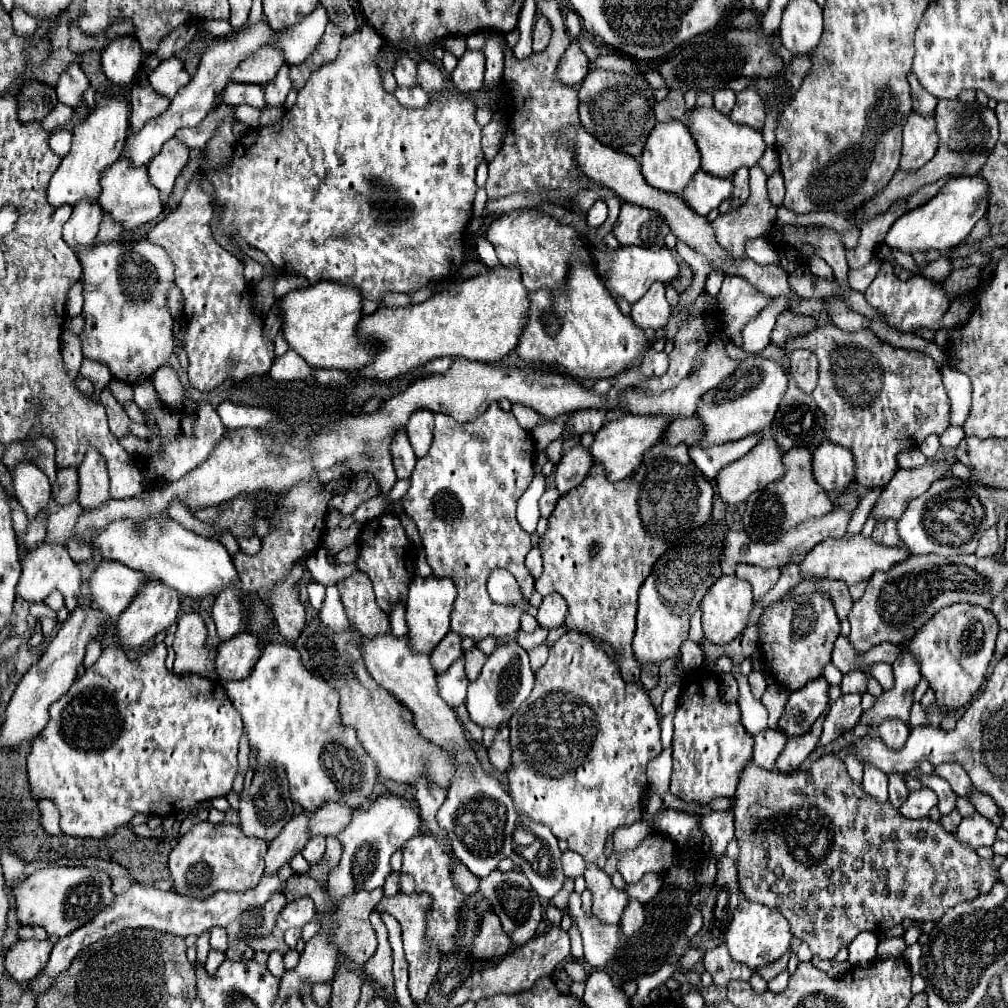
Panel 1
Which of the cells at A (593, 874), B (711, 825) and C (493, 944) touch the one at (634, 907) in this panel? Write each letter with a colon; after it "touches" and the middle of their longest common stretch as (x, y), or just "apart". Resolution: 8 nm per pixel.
A: touches (623, 910)
B: apart
C: apart

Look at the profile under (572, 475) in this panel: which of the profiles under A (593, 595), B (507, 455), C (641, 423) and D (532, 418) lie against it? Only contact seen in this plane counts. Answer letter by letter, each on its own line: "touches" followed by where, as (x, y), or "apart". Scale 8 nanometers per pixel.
A: touches (581, 481)
B: apart
C: touches (591, 454)
D: apart

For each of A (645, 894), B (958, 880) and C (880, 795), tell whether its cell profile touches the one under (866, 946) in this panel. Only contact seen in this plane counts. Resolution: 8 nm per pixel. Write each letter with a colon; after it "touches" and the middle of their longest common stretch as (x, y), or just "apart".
A: apart
B: touches (860, 933)
C: apart

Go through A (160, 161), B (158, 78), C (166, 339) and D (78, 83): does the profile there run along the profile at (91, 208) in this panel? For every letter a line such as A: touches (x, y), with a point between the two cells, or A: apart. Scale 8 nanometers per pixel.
A: apart
B: apart
C: touches (85, 246)
D: apart

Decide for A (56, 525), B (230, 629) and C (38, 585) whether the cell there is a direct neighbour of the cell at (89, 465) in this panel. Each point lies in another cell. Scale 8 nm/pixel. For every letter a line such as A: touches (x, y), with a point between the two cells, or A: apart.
A: touches (81, 503)
B: apart
C: apart

